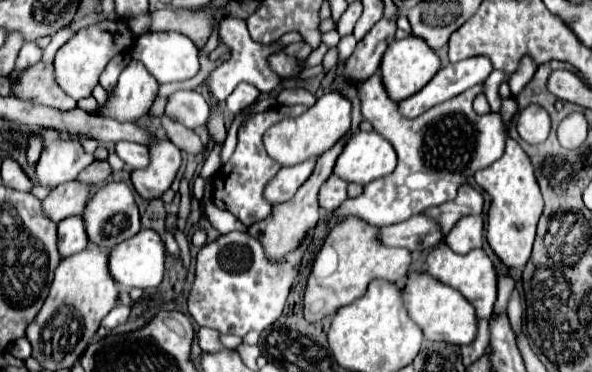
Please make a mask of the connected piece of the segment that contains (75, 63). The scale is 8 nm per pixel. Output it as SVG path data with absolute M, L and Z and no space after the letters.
M118 17L118 21L102 21L102 23L90 25L86 29L80 29L68 43L64 43L58 49L58 53L54 57L56 85L62 87L62 91L76 101L82 97L90 97L92 89L98 85L98 77L104 71L104 67L108 65L108 61L114 55L128 51L134 41L136 41L136 35L130 29L128 19L122 19L122 17Z

